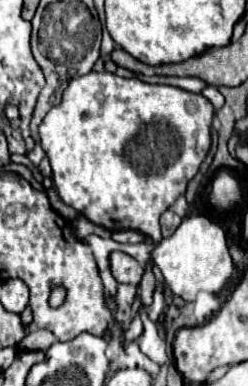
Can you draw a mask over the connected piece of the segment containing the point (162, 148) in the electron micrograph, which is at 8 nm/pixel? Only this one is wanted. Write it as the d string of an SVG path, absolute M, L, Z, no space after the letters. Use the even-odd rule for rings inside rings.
M91 71L75 77L63 91L63 99L53 107L39 125L41 147L47 153L53 169L53 181L63 203L85 215L91 223L109 231L139 231L161 241L159 217L167 211L187 183L199 171L209 151L211 103L201 93L189 93L171 85L149 85L137 77L125 79L109 71ZM161 125L167 129L161 131ZM173 133L179 137L177 155L173 159Z

